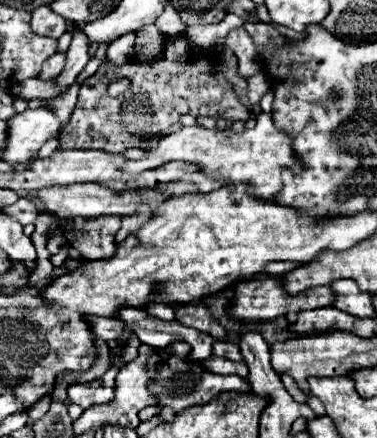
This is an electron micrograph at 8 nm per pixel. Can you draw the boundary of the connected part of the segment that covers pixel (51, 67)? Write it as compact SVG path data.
M55 53L53 57L49 57L39 73L39 79L53 79L61 73L61 69L65 67L65 53Z

